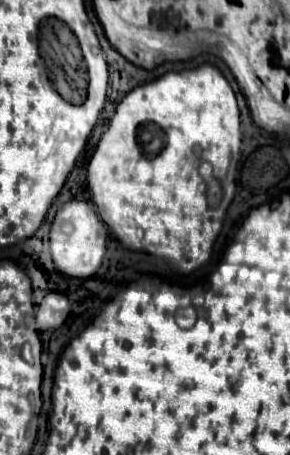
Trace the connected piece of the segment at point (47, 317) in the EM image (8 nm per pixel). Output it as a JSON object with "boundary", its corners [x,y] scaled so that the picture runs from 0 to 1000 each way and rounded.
{"boundary":[[[193,640],[159,644],[159,653],[117,679],[131,723],[138,727],[200,723],[221,710],[221,701],[234,697],[234,684],[241,684],[241,666],[221,644],[193,644]]]}

